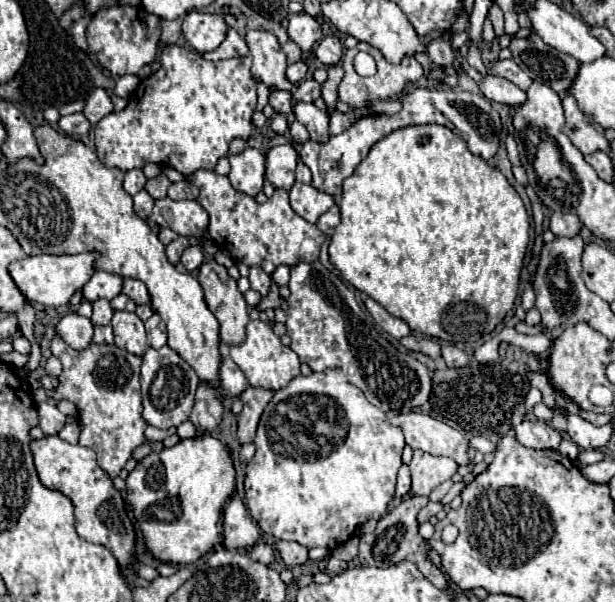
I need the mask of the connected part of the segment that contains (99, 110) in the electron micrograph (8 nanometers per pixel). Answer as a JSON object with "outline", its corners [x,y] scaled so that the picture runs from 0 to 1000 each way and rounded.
{"outline":[[[158,146],[148,153],[148,159],[138,169],[135,189],[138,196],[148,203],[148,209],[154,209],[167,193],[174,193],[177,186],[184,186],[184,173],[174,159],[174,153],[167,146]]]}

